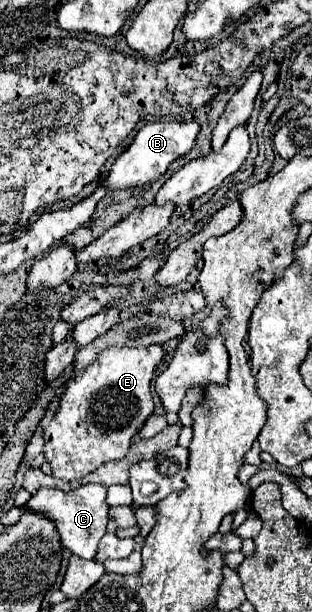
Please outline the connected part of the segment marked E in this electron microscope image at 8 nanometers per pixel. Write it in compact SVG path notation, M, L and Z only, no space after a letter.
M162 345L104 347L82 373L70 379L42 433L44 455L56 479L82 479L102 463L122 459L128 453L130 439L154 411L150 381L162 357Z

